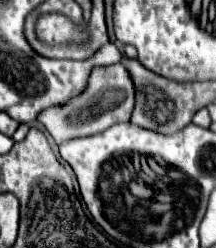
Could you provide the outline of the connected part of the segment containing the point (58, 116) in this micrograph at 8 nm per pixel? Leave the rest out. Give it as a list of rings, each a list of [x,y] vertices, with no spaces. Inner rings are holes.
[[[114,63],[108,67],[92,69],[88,77],[88,85],[82,95],[74,97],[70,105],[54,105],[54,109],[44,109],[38,113],[38,121],[48,129],[48,133],[54,137],[56,145],[62,145],[62,141],[78,139],[78,137],[90,137],[96,133],[102,133],[114,123],[130,121],[130,113],[134,109],[134,85],[128,77],[128,71],[124,65]]]

